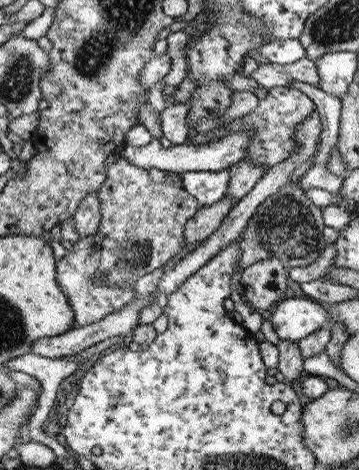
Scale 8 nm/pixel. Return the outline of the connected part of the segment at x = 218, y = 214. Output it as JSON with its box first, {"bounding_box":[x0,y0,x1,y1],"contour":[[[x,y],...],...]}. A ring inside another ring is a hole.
{"bounding_box":[185,194,237,249],"contour":[[[226,194],[223,199],[215,201],[213,205],[198,207],[197,212],[185,223],[185,243],[188,249],[194,248],[201,241],[205,240],[219,226],[223,218],[231,212],[231,208],[237,204],[233,197]]]}

